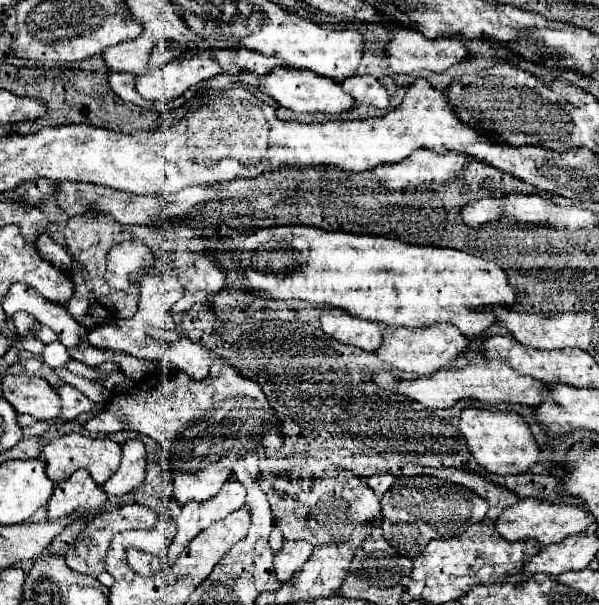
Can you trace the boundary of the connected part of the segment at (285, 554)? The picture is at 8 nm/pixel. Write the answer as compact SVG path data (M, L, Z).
M285 542L281 550L275 554L275 570L281 582L289 580L295 574L299 564L305 564L311 556L311 544L307 542Z

